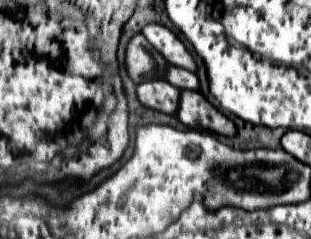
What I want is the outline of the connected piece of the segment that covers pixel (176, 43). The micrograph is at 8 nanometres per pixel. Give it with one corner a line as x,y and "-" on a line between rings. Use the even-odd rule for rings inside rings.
148,23
142,29
142,35
150,41
150,45
172,65
184,67
188,71
196,71
196,63
192,59
192,55
186,51
184,43
164,25
156,25
156,23

